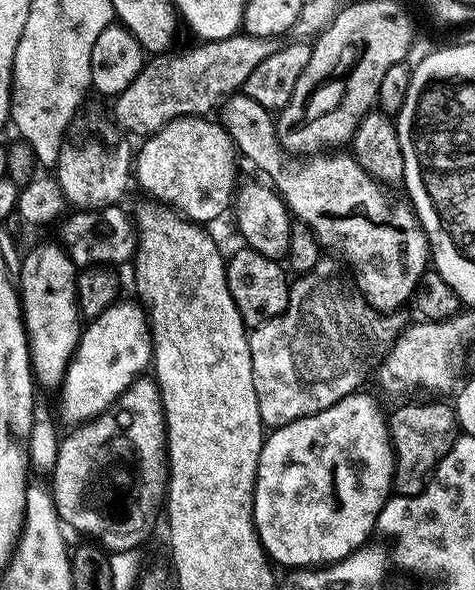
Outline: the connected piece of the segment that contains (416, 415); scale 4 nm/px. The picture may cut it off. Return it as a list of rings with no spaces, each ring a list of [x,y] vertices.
[[[413,401],[410,405],[401,405],[394,413],[388,414],[389,438],[393,441],[393,487],[398,497],[414,497],[425,489],[425,483],[433,475],[433,470],[451,451],[457,442],[459,430],[457,415],[452,404],[444,405],[441,401]]]

